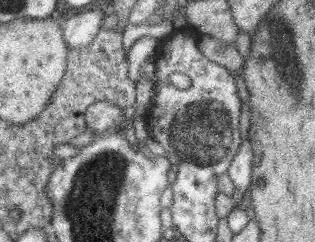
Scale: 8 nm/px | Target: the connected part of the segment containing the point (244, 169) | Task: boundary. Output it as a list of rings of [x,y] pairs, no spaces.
[[[249,140],[241,141],[240,148],[238,148],[238,152],[236,152],[236,156],[234,156],[230,163],[227,172],[235,186],[232,198],[236,206],[241,206],[240,204],[244,200],[244,194],[251,189],[252,164],[254,164],[252,144]]]

